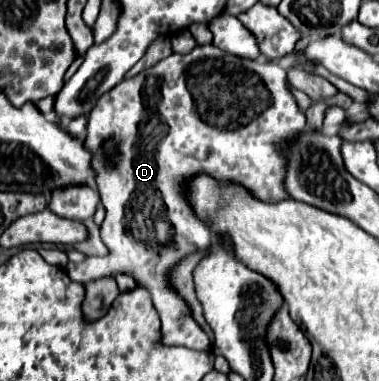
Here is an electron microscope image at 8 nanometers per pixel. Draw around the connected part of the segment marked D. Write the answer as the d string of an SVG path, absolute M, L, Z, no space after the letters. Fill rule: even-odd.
M205 44L195 46L185 56L171 54L137 76L123 80L117 88L113 88L113 92L107 92L101 100L97 100L93 112L89 114L85 136L85 148L93 152L97 190L103 206L107 208L107 216L101 224L101 238L111 254L105 258L89 256L81 264L67 264L67 274L71 276L73 272L73 280L81 284L103 276L115 276L119 272L131 274L151 292L153 304L163 318L161 344L209 350L211 342L207 334L191 318L191 312L181 296L167 284L167 272L171 266L183 256L195 252L197 246L209 248L213 236L209 222L193 212L193 206L187 200L187 184L193 176L207 174L219 182L243 186L261 202L275 204L289 200L291 196L285 192L285 144L293 142L301 132L305 132L305 114L297 108L289 92L285 70L275 62L235 58L221 52L213 44ZM113 156L119 156L119 160L109 166Z

